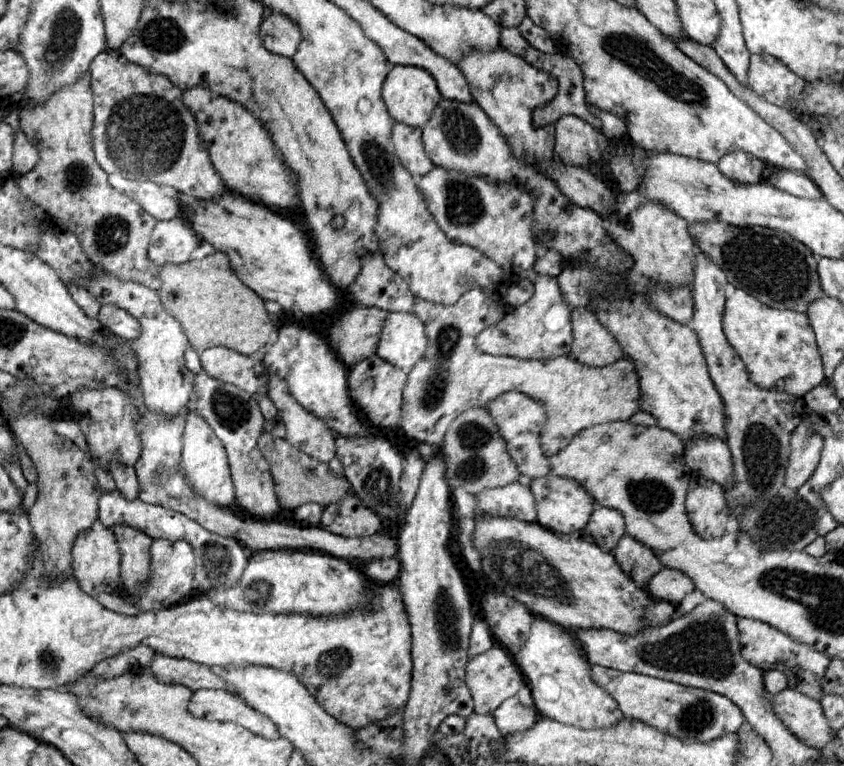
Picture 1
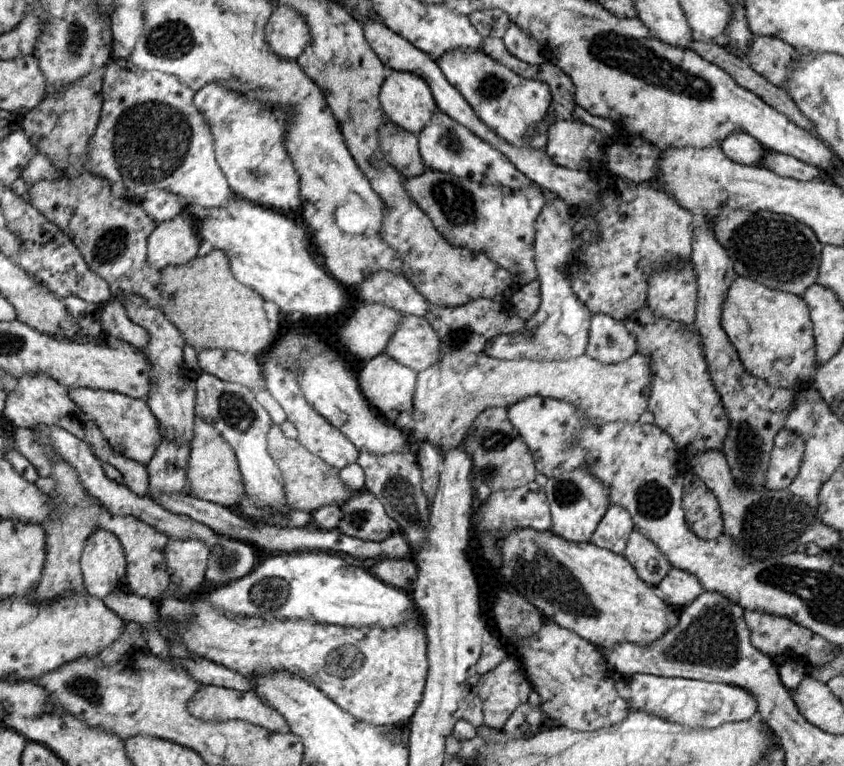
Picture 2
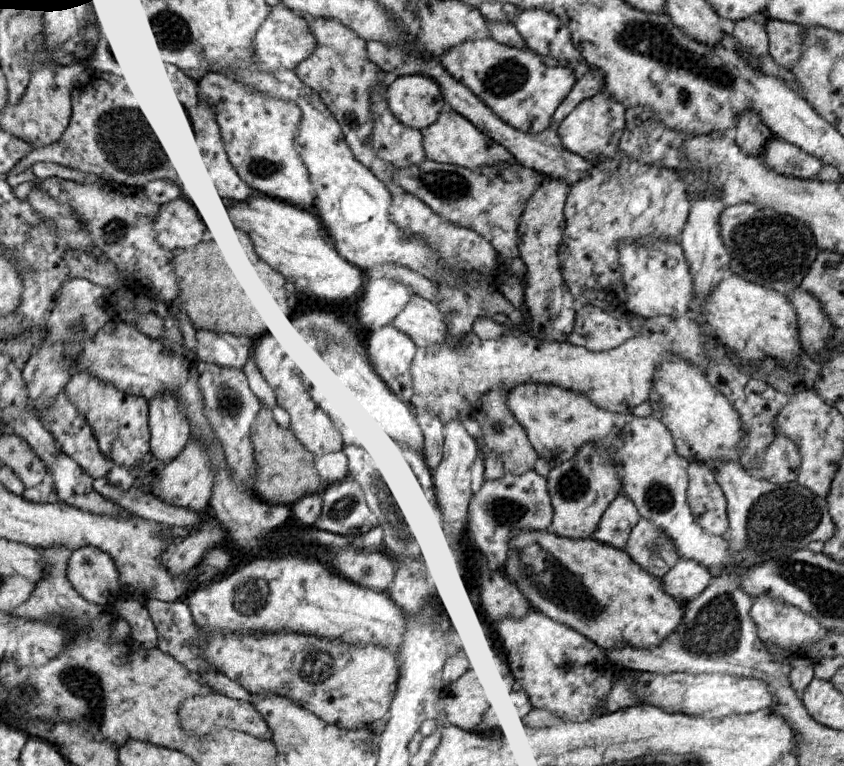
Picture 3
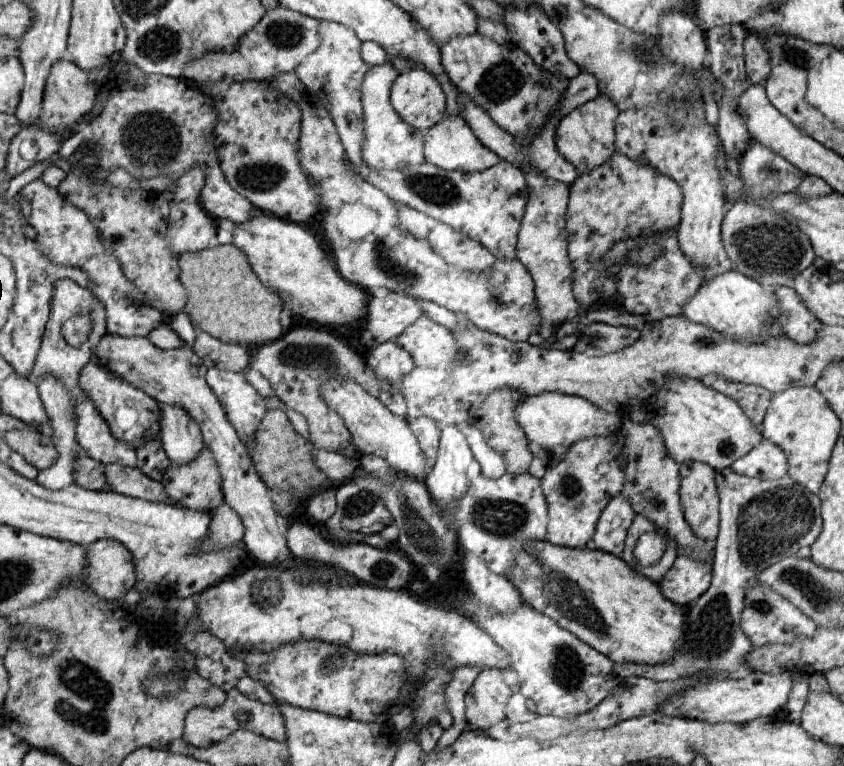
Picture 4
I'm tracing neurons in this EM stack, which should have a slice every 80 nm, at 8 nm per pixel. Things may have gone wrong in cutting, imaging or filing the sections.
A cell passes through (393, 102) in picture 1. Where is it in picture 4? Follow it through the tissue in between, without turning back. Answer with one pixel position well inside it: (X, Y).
(417, 96)

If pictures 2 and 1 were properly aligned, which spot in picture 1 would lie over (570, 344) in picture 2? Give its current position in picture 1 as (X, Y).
(558, 340)

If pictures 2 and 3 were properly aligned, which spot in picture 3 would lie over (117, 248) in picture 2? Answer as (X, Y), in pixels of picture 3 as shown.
(121, 234)

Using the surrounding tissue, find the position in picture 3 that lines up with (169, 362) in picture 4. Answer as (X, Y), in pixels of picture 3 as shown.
(166, 357)

